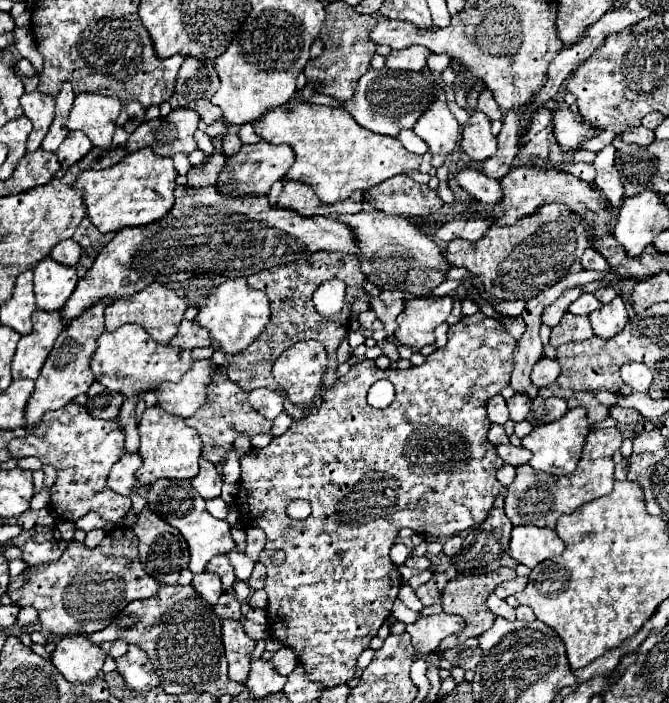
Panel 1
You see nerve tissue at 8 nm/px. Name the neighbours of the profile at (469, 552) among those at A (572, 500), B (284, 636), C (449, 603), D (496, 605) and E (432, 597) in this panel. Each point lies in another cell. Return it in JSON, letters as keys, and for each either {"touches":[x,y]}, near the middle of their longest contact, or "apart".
{"A":{"touches":[505,510]},"B":{"touches":[487,514]},"C":{"touches":[488,571]},"D":"apart","E":"apart"}

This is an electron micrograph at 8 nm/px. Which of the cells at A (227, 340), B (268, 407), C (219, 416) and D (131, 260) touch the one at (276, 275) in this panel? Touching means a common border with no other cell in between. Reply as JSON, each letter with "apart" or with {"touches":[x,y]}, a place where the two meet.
{"A":{"touches":[268,321]},"B":{"touches":[261,387]},"C":{"touches":[235,383]},"D":{"touches":[303,258]}}

